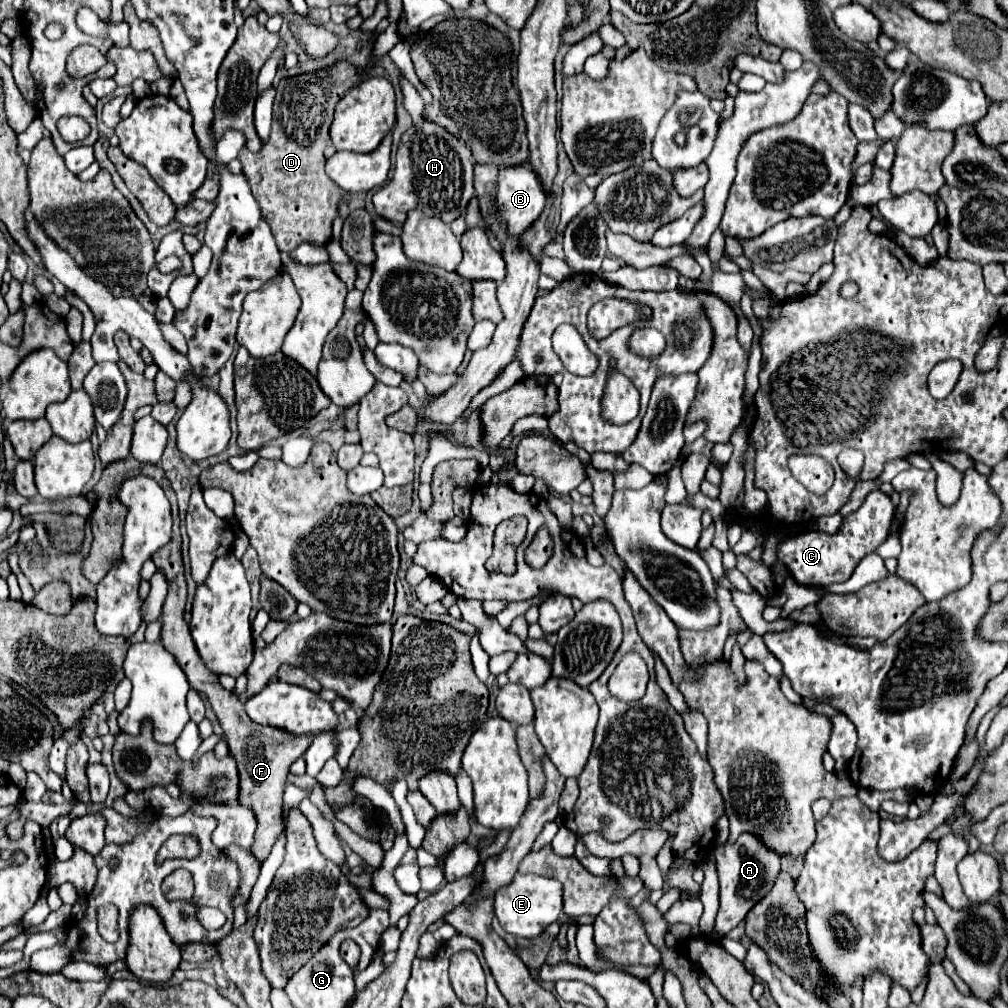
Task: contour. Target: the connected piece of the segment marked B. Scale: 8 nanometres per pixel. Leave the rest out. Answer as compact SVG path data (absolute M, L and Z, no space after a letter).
M523 162L517 166L505 166L499 170L499 184L497 184L497 218L505 218L509 226L509 234L521 236L533 222L535 218L543 212L545 206L545 190L541 186L541 180L533 172L531 162Z

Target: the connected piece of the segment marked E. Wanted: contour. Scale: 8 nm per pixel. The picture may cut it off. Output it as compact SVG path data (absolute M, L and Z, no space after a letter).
M517 874L511 884L495 892L495 916L503 930L521 938L537 938L549 924L553 924L563 908L561 884L553 878Z

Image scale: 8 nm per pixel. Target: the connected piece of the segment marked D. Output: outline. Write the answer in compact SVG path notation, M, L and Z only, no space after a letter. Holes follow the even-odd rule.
M337 62L325 70L281 80L273 106L273 132L269 142L257 154L243 148L237 156L241 172L261 208L261 216L271 226L281 252L291 252L305 242L323 246L331 238L331 222L337 216L337 206L345 192L325 174L323 150L329 144L335 104L361 80L361 72L349 62ZM333 74L351 80L333 80Z

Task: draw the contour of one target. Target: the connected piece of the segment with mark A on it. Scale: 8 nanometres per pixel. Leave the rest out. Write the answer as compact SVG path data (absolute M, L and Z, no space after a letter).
M743 834L729 848L717 848L715 862L721 888L721 906L715 920L715 932L725 938L727 932L733 930L745 918L745 914L773 888L773 882L779 876L781 858L777 858L777 854L769 854L769 850L765 850L765 846L761 846L761 842L757 842L757 838L753 838L751 834Z

